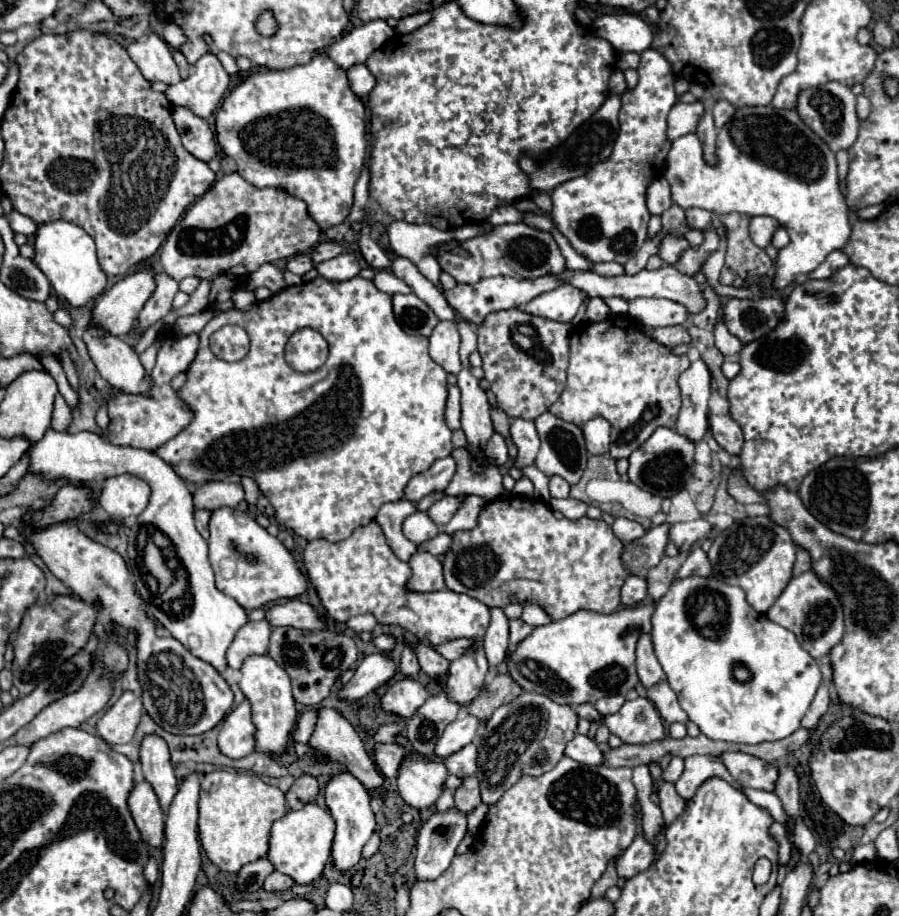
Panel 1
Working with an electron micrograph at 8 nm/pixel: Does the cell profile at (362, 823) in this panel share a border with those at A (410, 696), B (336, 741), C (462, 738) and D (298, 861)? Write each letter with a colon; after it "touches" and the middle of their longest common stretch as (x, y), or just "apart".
A: apart
B: touches (358, 780)
C: apart
D: touches (334, 833)

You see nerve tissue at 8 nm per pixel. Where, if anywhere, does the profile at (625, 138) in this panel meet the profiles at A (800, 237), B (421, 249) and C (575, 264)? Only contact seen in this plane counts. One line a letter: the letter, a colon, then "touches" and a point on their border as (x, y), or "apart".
A: touches (665, 158)
B: apart
C: touches (572, 246)

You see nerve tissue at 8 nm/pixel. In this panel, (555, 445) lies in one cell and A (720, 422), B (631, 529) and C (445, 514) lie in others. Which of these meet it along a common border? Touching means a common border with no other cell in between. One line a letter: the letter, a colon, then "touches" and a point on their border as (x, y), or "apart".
A: apart
B: apart
C: apart

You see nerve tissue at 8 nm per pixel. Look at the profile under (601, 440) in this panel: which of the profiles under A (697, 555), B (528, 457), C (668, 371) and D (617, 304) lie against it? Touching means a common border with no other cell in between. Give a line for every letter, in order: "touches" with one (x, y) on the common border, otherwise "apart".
A: apart
B: apart
C: touches (607, 422)
D: apart

